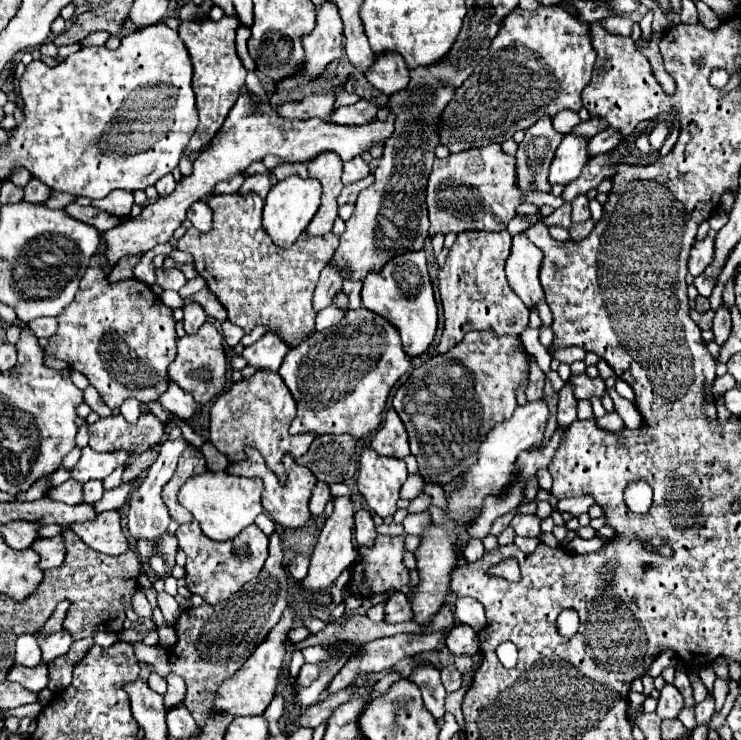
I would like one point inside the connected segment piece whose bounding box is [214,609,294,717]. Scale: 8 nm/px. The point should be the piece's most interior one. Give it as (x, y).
(249, 691)

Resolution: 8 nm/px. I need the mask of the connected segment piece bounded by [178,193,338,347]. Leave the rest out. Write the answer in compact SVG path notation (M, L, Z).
M212 195L206 201L214 213L214 227L210 233L200 233L196 229L188 229L182 239L178 239L178 249L192 253L196 261L196 271L206 279L210 291L218 297L218 301L228 311L228 321L242 327L246 333L250 333L256 325L270 325L280 333L280 337L290 345L298 347L308 333L314 329L316 313L312 309L312 293L316 289L320 271L328 265L332 259L338 237L334 233L326 233L320 237L308 237L302 233L298 241L292 245L292 249L280 249L276 247L270 237L266 235L262 227L262 207L264 199L260 195Z

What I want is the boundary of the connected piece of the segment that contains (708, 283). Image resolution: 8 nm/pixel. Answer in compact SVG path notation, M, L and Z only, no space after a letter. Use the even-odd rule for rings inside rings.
M718 275L716 277L696 277L694 279L694 285L696 285L696 289L698 289L698 293L702 295L702 297L710 297L712 295L712 285L716 285L718 283Z

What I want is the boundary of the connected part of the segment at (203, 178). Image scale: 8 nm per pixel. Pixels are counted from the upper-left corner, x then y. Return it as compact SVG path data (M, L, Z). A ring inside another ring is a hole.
M238 99L232 111L228 113L222 129L212 139L210 147L200 151L194 161L194 173L190 177L182 177L178 181L172 195L160 197L156 203L142 209L142 213L134 219L126 219L118 227L104 231L102 237L106 241L104 257L110 267L114 267L122 257L142 255L160 243L168 243L172 233L182 225L186 219L186 211L194 201L206 199L212 193L218 181L226 181L246 169L254 161L262 161L266 155L278 155L290 163L308 163L310 159L318 157L324 151L332 151L340 155L342 161L350 161L374 145L384 145L386 139L394 133L394 115L390 113L386 121L374 121L366 125L334 125L322 119L306 119L306 121L290 121L276 115L276 109L262 99L258 107L254 103L246 103L246 99Z

